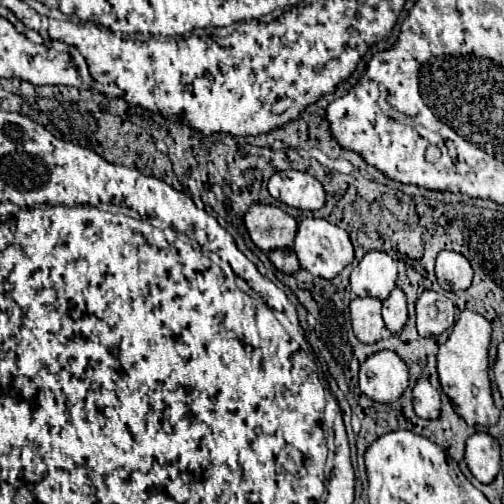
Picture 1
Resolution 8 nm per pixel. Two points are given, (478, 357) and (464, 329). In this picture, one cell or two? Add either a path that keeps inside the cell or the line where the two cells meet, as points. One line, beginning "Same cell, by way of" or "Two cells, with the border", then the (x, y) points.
Same cell, by way of (464, 344)

